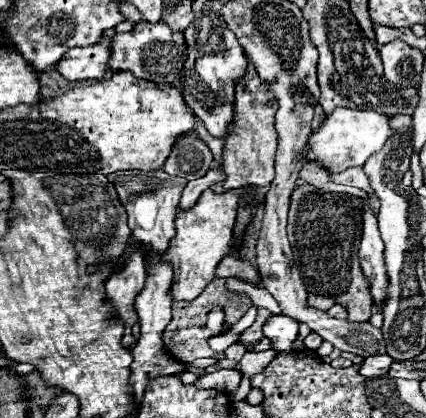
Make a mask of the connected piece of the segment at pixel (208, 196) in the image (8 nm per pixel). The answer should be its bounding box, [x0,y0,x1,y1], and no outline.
[164,187,254,301]

